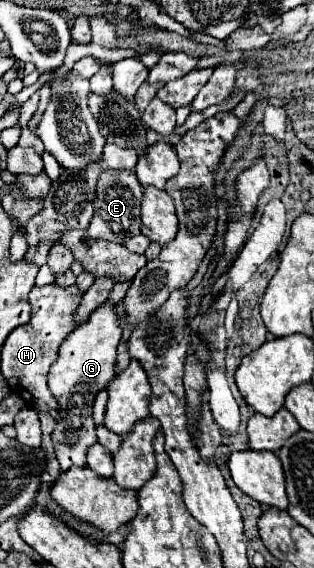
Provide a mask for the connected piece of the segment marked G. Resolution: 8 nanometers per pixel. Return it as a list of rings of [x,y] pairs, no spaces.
[[[102,304],[88,318],[86,324],[78,326],[68,338],[60,344],[58,360],[52,364],[48,372],[48,388],[58,400],[58,420],[52,432],[52,444],[56,458],[62,470],[72,466],[86,466],[86,450],[96,444],[96,424],[92,420],[92,404],[98,390],[106,388],[114,378],[114,362],[116,348],[122,336],[122,328],[118,324],[118,316],[112,306]]]

